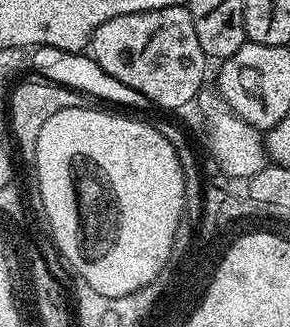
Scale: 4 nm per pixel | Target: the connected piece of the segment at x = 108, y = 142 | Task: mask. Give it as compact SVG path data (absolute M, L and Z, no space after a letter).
M98 107L61 110L53 115L37 135L36 154L33 161L35 176L39 179L39 200L43 203L43 212L47 215L47 224L51 227L51 236L59 247L59 252L75 267L75 276L89 282L97 294L109 294L109 298L121 298L133 294L147 283L153 282L160 271L165 269L172 259L171 247L177 243L177 226L185 216L185 178L183 167L171 145L170 135L158 132L151 124L143 120L130 120L127 116L114 116L111 112L99 112Z

